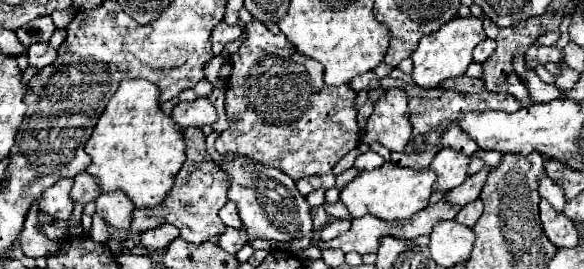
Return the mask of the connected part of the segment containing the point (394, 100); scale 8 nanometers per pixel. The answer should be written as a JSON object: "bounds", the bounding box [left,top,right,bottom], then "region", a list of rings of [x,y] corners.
{"bounds":[362,89,412,151],"region":[[[388,89],[384,97],[378,99],[374,113],[368,119],[362,141],[382,143],[390,151],[402,151],[412,135],[408,95],[404,89]]]}

